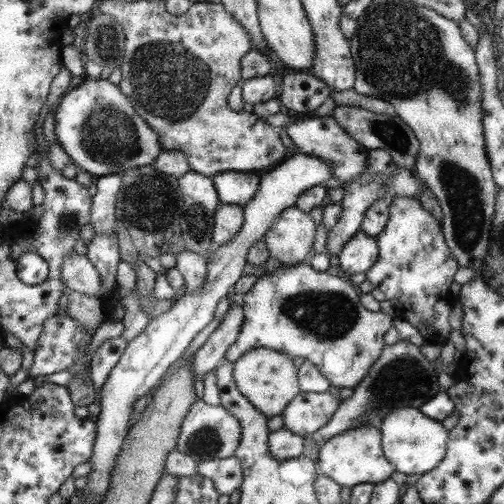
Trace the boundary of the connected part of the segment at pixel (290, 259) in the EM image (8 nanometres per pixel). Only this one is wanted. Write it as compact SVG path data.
M291 205L278 214L277 220L267 229L262 241L269 257L283 266L295 266L310 251L315 231L316 225L308 213Z

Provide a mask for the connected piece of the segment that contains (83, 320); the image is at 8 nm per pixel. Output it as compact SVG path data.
M75 291L67 296L65 311L67 315L83 325L86 331L93 332L105 320L102 305L94 296L90 297Z

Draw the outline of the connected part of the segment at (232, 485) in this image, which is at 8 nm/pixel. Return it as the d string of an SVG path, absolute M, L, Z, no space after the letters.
M237 458L203 460L197 463L197 473L202 478L210 479L215 484L219 496L228 496L240 488L243 474Z

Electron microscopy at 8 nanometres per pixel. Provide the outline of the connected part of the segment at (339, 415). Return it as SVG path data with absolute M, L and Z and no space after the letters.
M399 340L382 350L378 360L367 369L365 376L352 389L351 396L341 400L330 420L309 436L316 446L320 447L335 434L358 426L372 426L378 429L390 410L402 406L418 409L441 390L432 363L421 355L419 348L414 344Z

